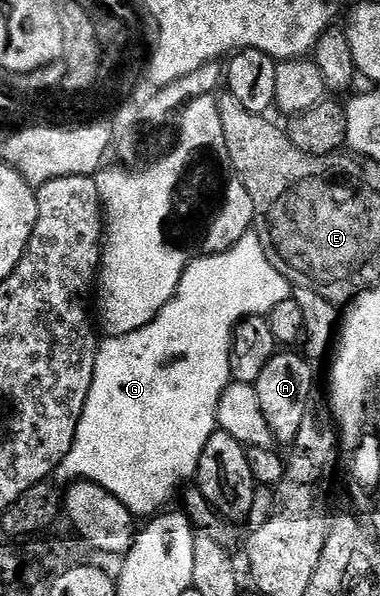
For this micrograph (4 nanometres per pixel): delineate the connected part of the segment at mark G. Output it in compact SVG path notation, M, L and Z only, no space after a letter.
M254 233L246 235L232 249L228 249L219 255L203 254L201 256L202 259L196 260L195 263L193 260L186 268L184 277L178 286L177 295L168 301L168 305L164 305L164 309L160 314L146 325L144 329L138 329L136 333L128 333L127 335L106 337L98 344L98 356L96 357L96 369L94 370L94 380L92 381L90 396L78 426L76 441L72 445L68 457L62 463L61 470L74 475L70 477L73 477L75 480L99 483L101 487L112 492L129 509L131 515L135 517L141 517L141 515L146 515L145 517L157 516L165 508L162 506L173 497L174 490L185 479L193 480L197 476L200 457L218 427L220 399L232 382L230 373L230 344L234 342L235 327L248 315L269 316L276 305L285 299L291 298L292 286L290 287L289 281L274 268L275 260L268 254L267 244L263 240L262 244L256 235Z

